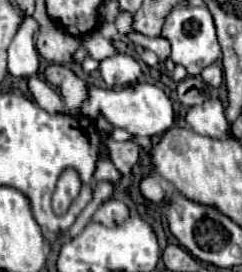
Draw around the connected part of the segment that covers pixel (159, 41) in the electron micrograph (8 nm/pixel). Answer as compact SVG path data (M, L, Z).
M133 32L133 34L129 34L129 38L131 38L136 45L157 52L157 56L161 58L161 62L165 62L165 58L171 54L171 44L169 44L169 40L165 40L163 36L149 38L139 32Z

